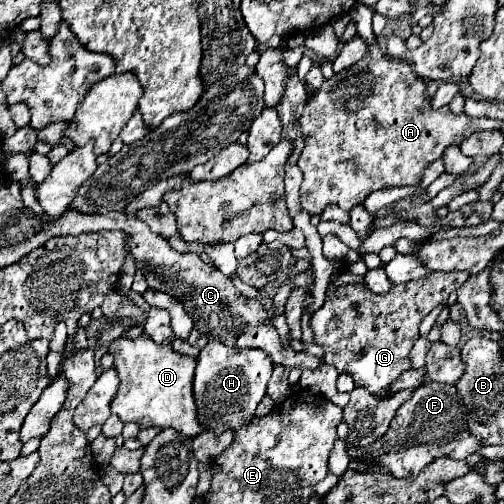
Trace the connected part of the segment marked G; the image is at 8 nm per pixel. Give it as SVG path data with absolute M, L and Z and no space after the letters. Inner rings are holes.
M466 271L432 273L426 279L416 279L392 289L384 295L372 293L366 285L344 285L326 295L326 303L318 309L310 327L314 341L324 349L324 363L336 367L340 373L352 375L358 387L368 389L376 397L390 397L390 385L410 369L408 353L418 341L418 327L422 319L452 291L466 283Z

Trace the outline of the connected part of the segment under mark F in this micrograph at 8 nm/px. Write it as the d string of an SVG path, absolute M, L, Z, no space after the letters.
M428 381L422 387L418 387L412 399L408 399L396 411L396 417L392 419L388 433L370 447L350 447L345 432L345 421L338 425L337 434L340 439L346 441L347 451L352 459L362 459L376 467L388 467L392 469L394 477L414 479L428 463L446 453L452 453L452 459L466 459L468 455L484 447L482 439L470 435L467 416L468 410L454 385Z

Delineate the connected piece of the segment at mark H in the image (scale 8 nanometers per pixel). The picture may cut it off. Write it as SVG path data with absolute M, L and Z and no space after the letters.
M210 341L206 347L202 347L194 373L194 401L202 429L208 429L220 437L228 429L238 431L238 427L252 423L256 417L254 411L266 395L272 369L274 363L270 355L258 349L236 349L218 341Z

